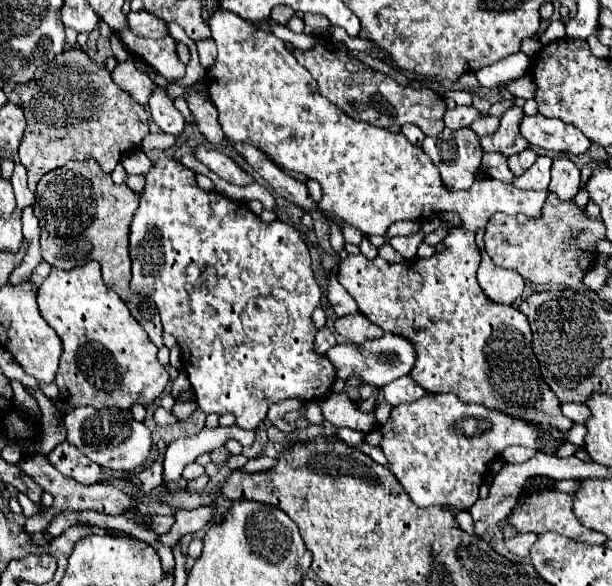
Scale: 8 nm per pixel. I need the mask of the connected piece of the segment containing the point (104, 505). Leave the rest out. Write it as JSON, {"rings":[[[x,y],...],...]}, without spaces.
{"rings":[[[35,452],[31,458],[23,458],[23,460],[19,462],[19,466],[21,466],[21,470],[23,470],[27,476],[31,476],[45,492],[51,492],[51,494],[55,496],[55,504],[53,504],[49,510],[43,510],[41,514],[35,514],[35,516],[27,518],[27,522],[25,522],[24,525],[27,532],[45,532],[45,530],[51,526],[51,522],[55,520],[55,516],[61,514],[61,512],[97,510],[97,512],[101,512],[101,514],[121,514],[125,508],[135,508],[133,498],[127,496],[125,492],[121,492],[119,488],[109,486],[109,484],[101,484],[101,482],[99,482],[99,484],[93,484],[93,486],[81,486],[79,482],[73,482],[73,480],[69,480],[67,476],[63,476],[61,472],[57,472],[57,470],[49,464],[49,460],[47,460],[43,454],[39,454],[39,452]]]}

